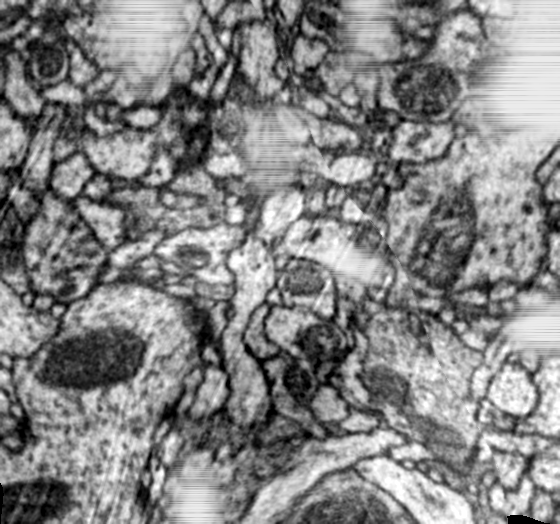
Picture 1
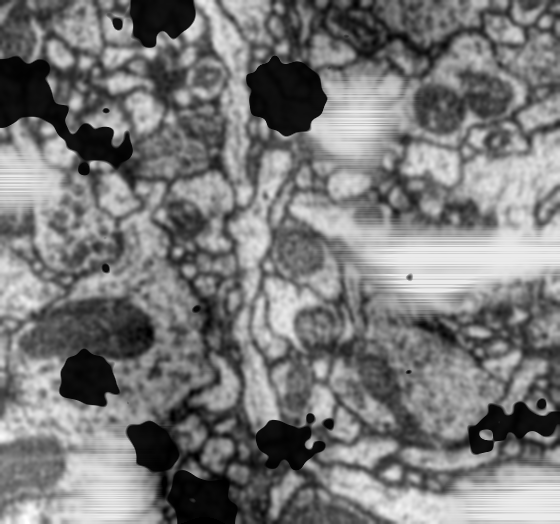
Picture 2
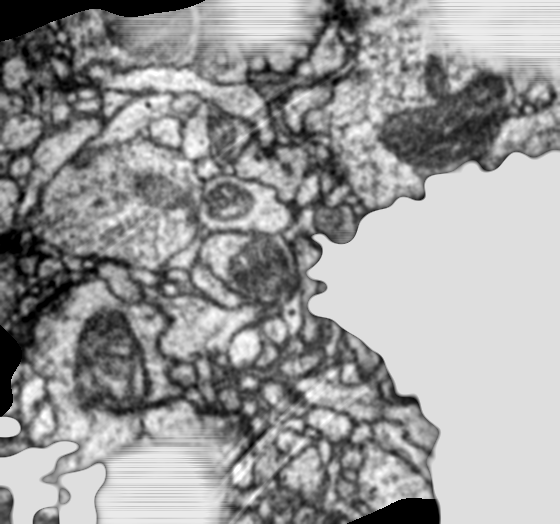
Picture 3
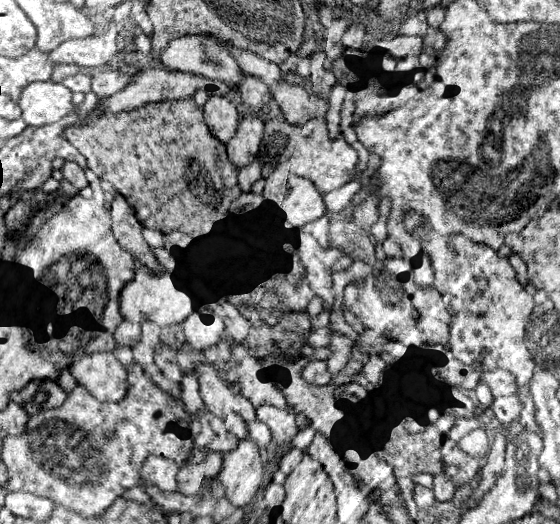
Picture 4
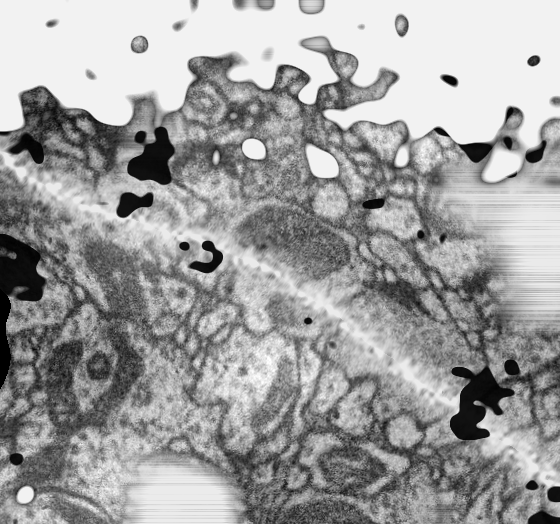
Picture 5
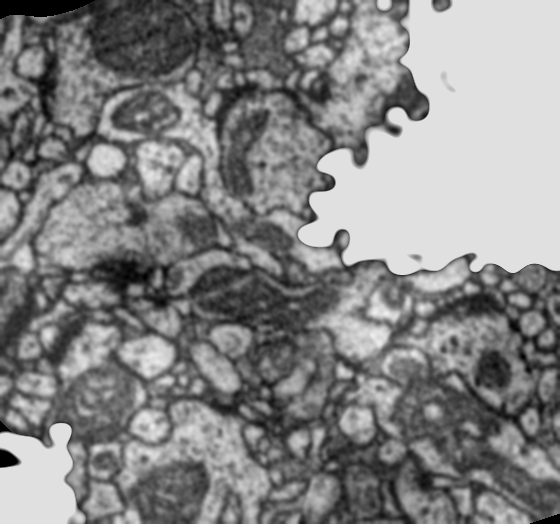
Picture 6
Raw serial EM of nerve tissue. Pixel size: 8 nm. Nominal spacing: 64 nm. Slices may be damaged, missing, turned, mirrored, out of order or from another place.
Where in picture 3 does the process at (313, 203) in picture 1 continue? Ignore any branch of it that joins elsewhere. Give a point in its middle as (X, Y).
(274, 329)

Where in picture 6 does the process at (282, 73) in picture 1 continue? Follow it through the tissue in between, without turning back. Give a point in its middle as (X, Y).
(390, 452)

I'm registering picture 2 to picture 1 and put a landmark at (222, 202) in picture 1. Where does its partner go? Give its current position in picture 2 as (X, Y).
(208, 146)

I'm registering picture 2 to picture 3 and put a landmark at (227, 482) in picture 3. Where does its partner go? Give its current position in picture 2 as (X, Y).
(410, 83)

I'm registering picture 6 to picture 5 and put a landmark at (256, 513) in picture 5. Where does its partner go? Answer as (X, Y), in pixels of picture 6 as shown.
(219, 49)

